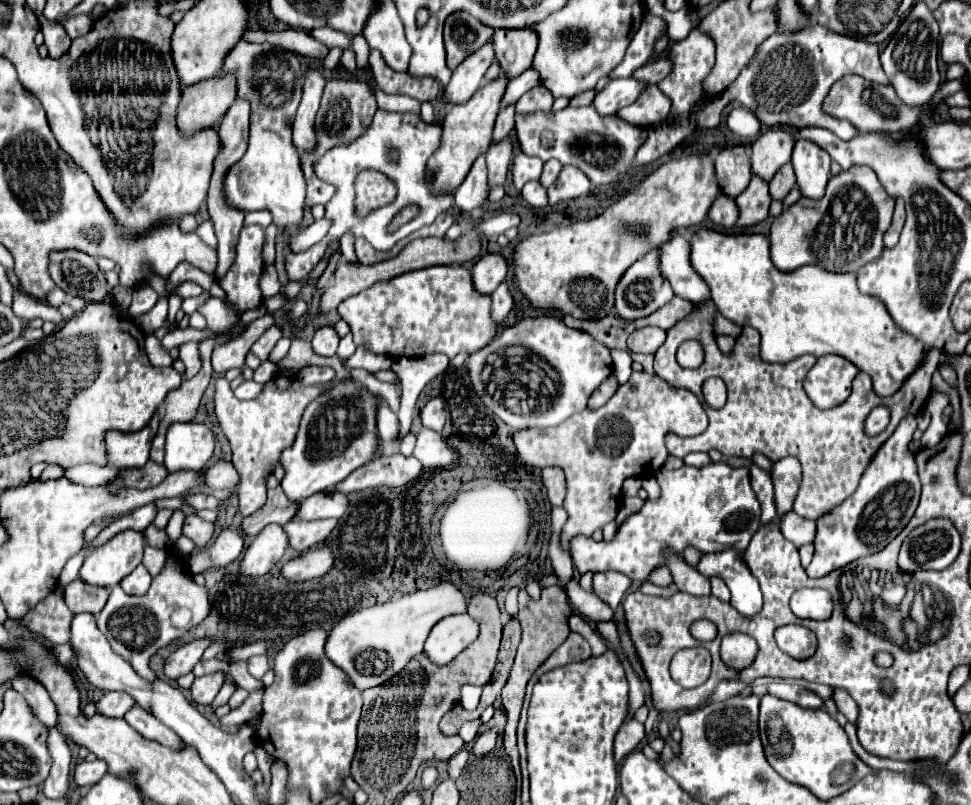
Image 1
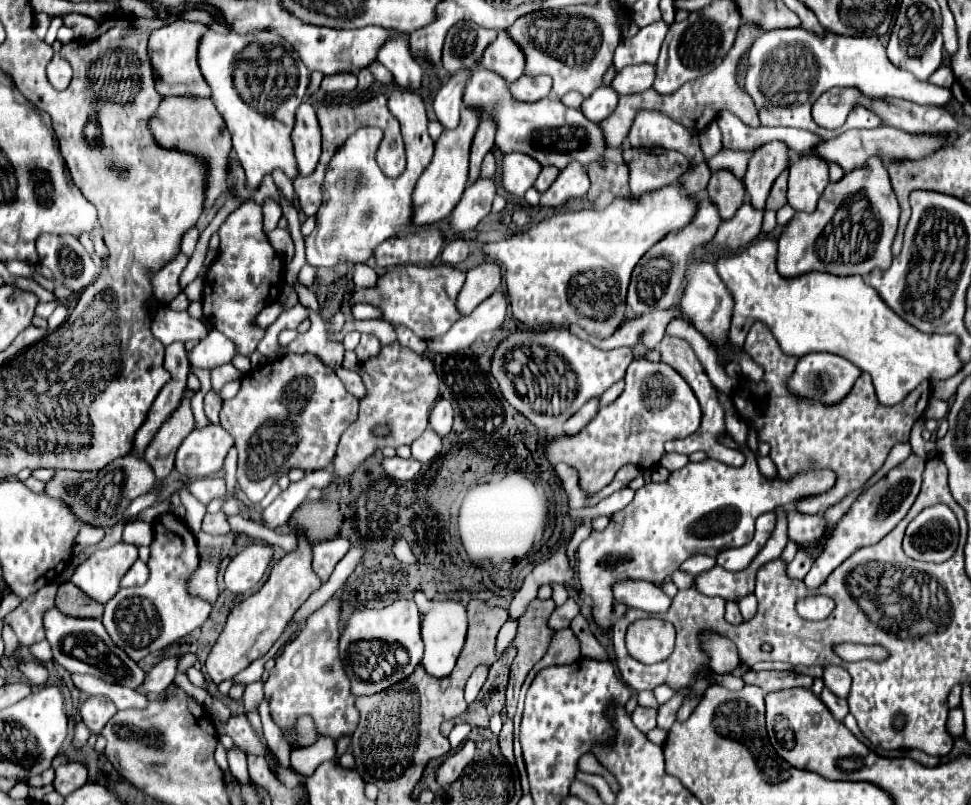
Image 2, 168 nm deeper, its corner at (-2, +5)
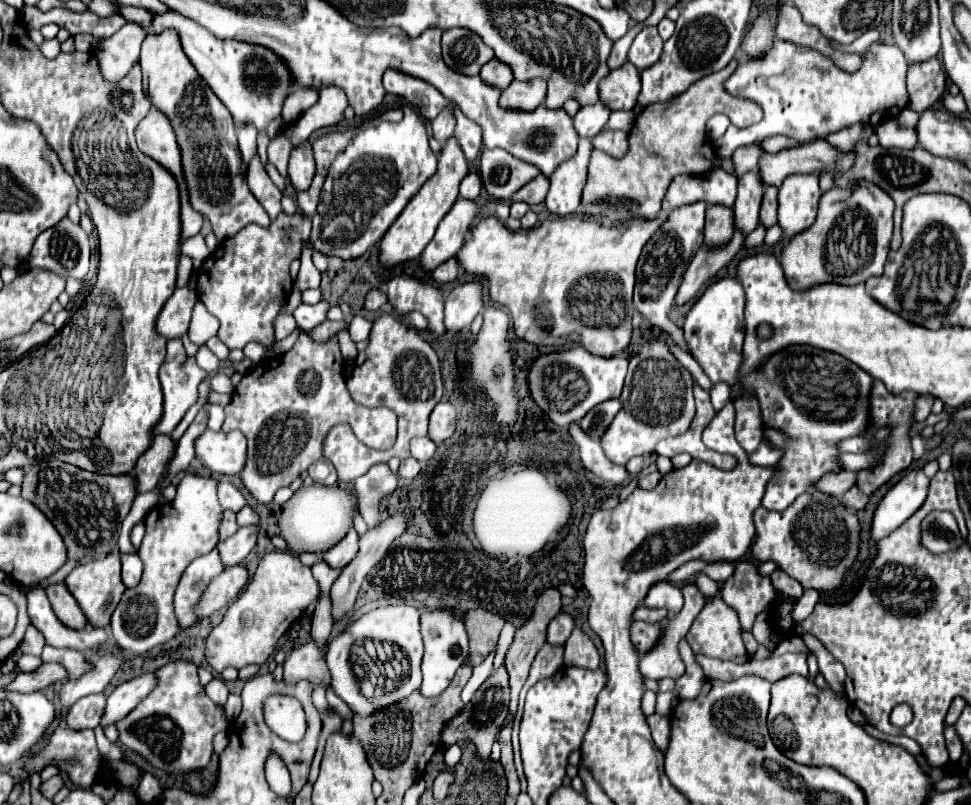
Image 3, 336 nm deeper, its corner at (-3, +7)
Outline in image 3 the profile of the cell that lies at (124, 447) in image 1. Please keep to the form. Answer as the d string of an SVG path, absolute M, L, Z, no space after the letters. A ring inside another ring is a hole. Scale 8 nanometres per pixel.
M180 339L168 341L168 353L166 353L166 359L160 367L160 383L162 383L162 391L164 391L164 415L156 423L154 435L158 435L158 433L168 435L174 431L174 427L184 419L186 411L198 401L198 385L204 379L206 379L206 373L196 365L196 359L186 355L182 341Z

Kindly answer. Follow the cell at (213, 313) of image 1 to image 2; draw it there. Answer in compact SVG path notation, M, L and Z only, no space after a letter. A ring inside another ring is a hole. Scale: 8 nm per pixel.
M251 199L227 217L219 229L219 237L219 257L205 273L203 313L209 317L213 329L221 331L235 343L237 353L251 355L265 335L265 329L255 325L255 317L263 307L271 305L279 297L285 283L285 261L265 237L261 205Z

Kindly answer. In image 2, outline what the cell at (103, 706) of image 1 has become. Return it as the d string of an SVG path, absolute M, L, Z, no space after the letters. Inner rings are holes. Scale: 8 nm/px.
M103 695L87 697L87 701L81 705L81 719L87 725L87 729L93 733L101 733L105 723L115 713L117 713L117 707L109 699L105 699Z

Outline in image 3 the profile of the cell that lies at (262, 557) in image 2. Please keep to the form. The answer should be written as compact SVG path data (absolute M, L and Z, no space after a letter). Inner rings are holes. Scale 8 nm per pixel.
M246 563L234 565L224 569L216 579L212 579L212 583L208 585L200 605L198 605L198 617L208 617L214 611L218 611L220 607L224 607L226 603L230 603L248 583L250 575L246 569Z

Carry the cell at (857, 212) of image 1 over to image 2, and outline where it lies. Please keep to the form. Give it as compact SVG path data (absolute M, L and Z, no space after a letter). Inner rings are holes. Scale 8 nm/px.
M869 157L863 167L853 169L841 181L829 183L813 213L795 213L779 237L777 271L781 277L799 277L811 271L831 275L867 275L873 269L887 269L891 265L891 243L897 231L899 205L889 183L887 169L879 157Z

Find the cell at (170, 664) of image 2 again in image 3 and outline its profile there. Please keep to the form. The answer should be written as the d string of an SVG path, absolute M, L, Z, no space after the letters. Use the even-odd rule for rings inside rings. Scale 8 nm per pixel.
M144 673L140 677L134 677L122 685L118 685L110 695L108 703L104 709L104 717L100 725L112 725L120 719L124 719L152 689L156 687L156 675L154 673Z

